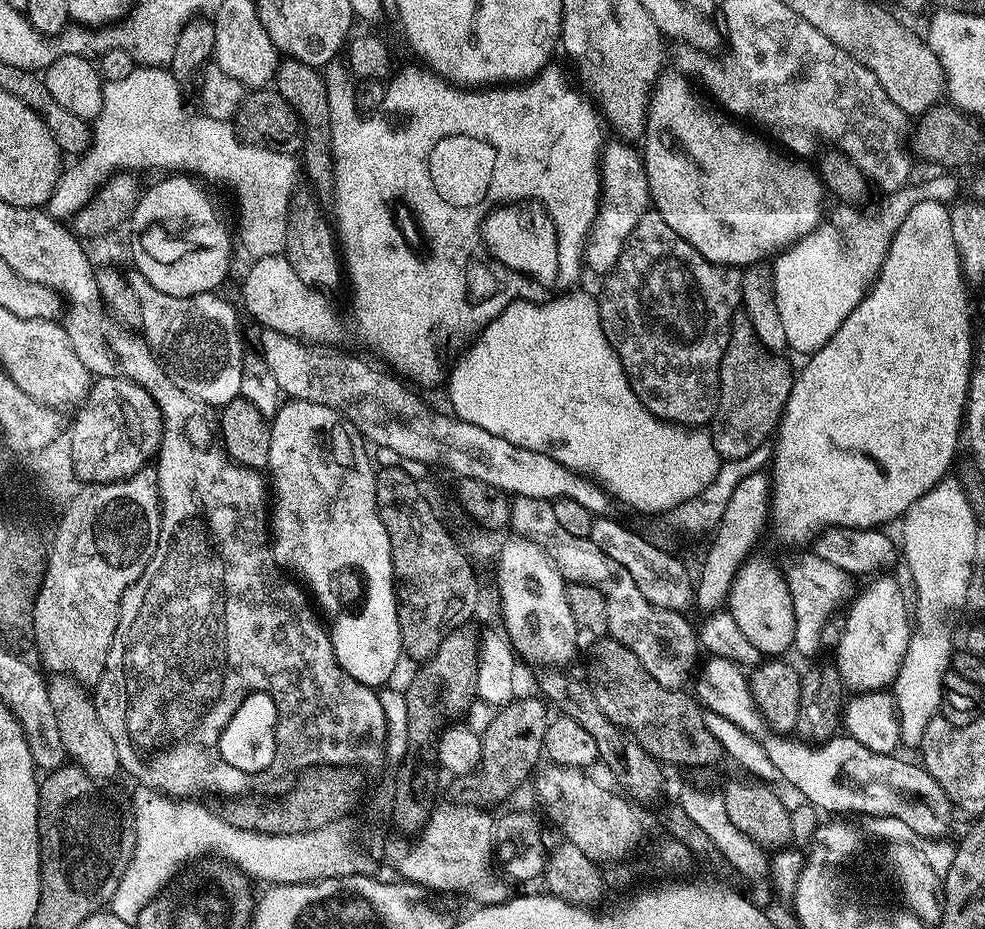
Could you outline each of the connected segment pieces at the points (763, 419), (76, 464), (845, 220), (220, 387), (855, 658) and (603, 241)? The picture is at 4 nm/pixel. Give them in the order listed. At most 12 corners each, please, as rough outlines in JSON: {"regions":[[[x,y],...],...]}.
{"regions":[[[735,316],[710,421],[721,461],[779,429],[794,368]],[[93,379],[70,429],[87,483],[132,476],[164,419],[133,380]],[[955,175],[909,182],[869,212],[848,202],[775,257],[791,351],[834,338],[918,202]],[[136,274],[142,335],[206,406],[237,399],[240,320],[216,292]],[[892,576],[847,605],[836,669],[857,693],[891,686],[913,621]],[[619,138],[600,158],[600,209],[583,267],[614,270],[650,210],[644,157]]]}

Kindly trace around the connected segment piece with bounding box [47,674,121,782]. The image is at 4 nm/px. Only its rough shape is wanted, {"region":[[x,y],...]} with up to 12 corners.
{"region":[[49,675],[68,760],[93,780],[121,771],[89,689]]}

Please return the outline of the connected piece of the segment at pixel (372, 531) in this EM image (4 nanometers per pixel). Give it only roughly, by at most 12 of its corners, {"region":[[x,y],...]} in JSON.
{"region":[[343,412],[270,420],[270,547],[379,690],[402,649],[377,469]]}

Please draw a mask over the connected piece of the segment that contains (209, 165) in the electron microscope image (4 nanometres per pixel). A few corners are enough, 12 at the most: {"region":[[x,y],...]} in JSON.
{"region":[[164,66],[105,83],[89,148],[45,212],[160,168],[244,195],[249,257],[280,256],[297,157],[184,105]]}

